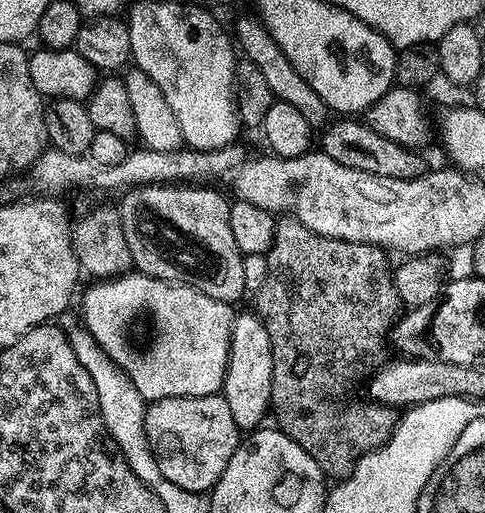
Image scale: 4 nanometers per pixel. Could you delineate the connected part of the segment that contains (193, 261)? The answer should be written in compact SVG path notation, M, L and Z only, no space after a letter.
M146 183L143 187L129 188L116 210L124 225L124 238L128 241L131 264L141 274L151 275L154 279L165 279L167 283L195 287L208 297L234 305L241 295L247 294L243 255L232 237L232 228L228 226L228 199L220 192L209 191L206 187L209 186Z

